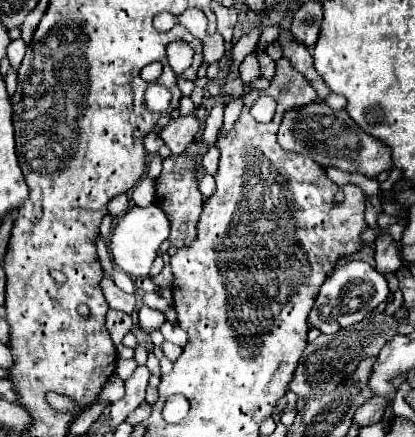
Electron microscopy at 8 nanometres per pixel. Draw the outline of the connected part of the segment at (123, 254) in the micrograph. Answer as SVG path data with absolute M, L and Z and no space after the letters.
M150 204L146 208L132 206L114 226L114 232L110 238L110 254L124 272L132 276L142 276L150 272L150 266L158 256L160 244L168 240L168 236L170 236L170 220L158 204Z

